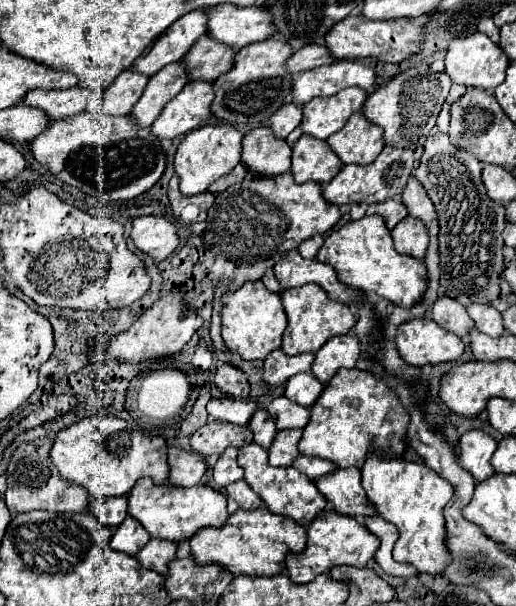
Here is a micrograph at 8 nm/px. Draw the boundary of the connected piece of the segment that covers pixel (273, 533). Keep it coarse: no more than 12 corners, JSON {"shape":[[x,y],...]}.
{"shape":[[268,507],[238,509],[190,539],[198,563],[274,577],[306,529]]}

